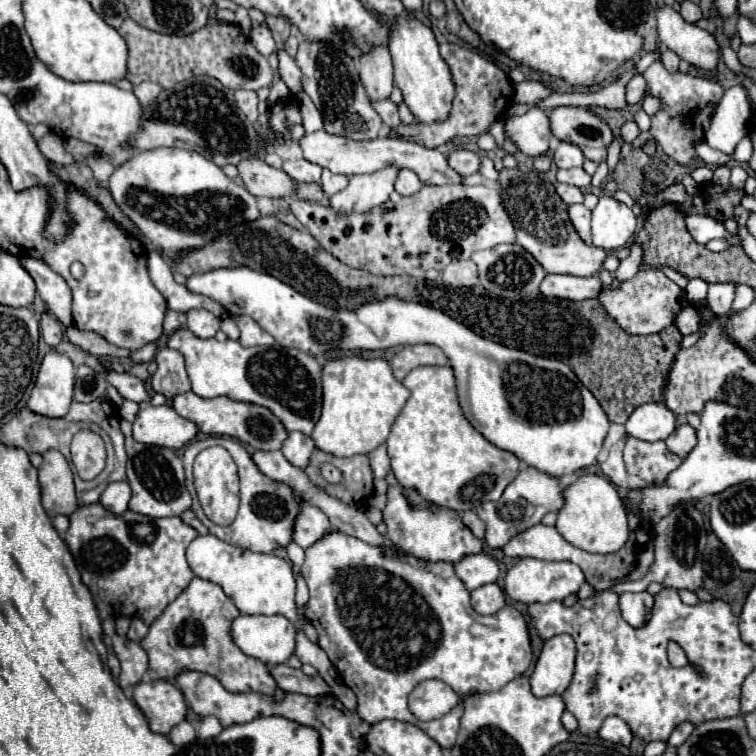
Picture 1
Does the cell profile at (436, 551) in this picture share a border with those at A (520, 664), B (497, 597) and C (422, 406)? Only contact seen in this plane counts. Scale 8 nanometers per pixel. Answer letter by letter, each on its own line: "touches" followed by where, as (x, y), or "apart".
A: touches (439, 561)
B: apart
C: touches (444, 507)

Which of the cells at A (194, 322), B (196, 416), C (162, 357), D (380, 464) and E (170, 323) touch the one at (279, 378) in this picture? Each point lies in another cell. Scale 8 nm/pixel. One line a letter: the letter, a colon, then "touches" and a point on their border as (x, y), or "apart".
A: touches (197, 335)
B: touches (244, 402)
C: touches (184, 362)
D: apart
E: touches (173, 332)

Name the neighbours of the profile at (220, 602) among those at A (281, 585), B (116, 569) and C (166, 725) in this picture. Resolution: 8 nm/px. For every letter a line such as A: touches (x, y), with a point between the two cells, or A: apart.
A: touches (222, 590)
B: touches (171, 602)
C: touches (159, 679)

